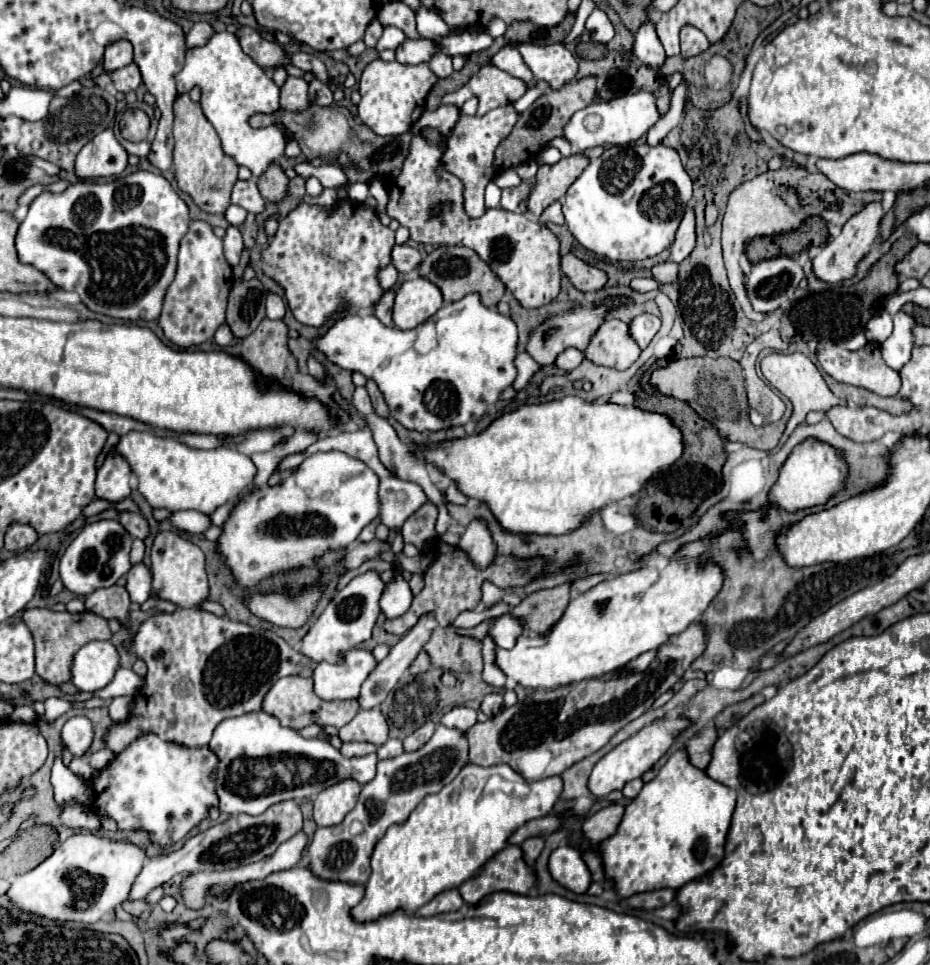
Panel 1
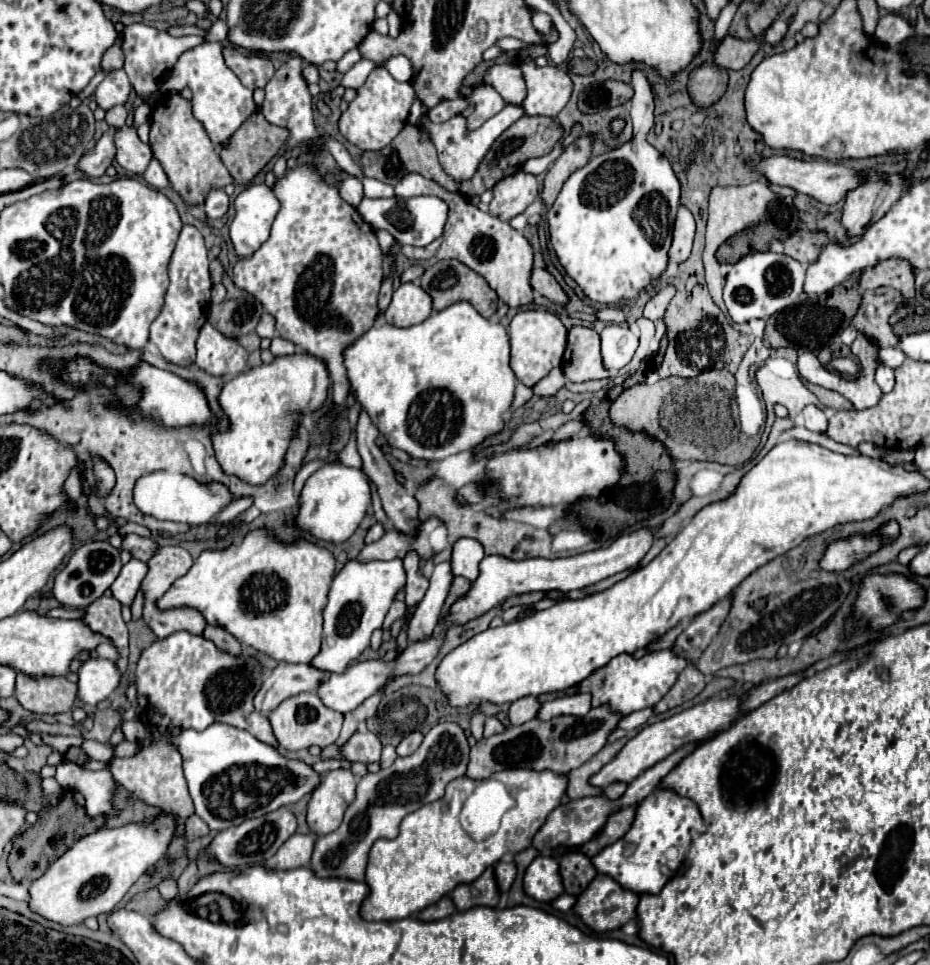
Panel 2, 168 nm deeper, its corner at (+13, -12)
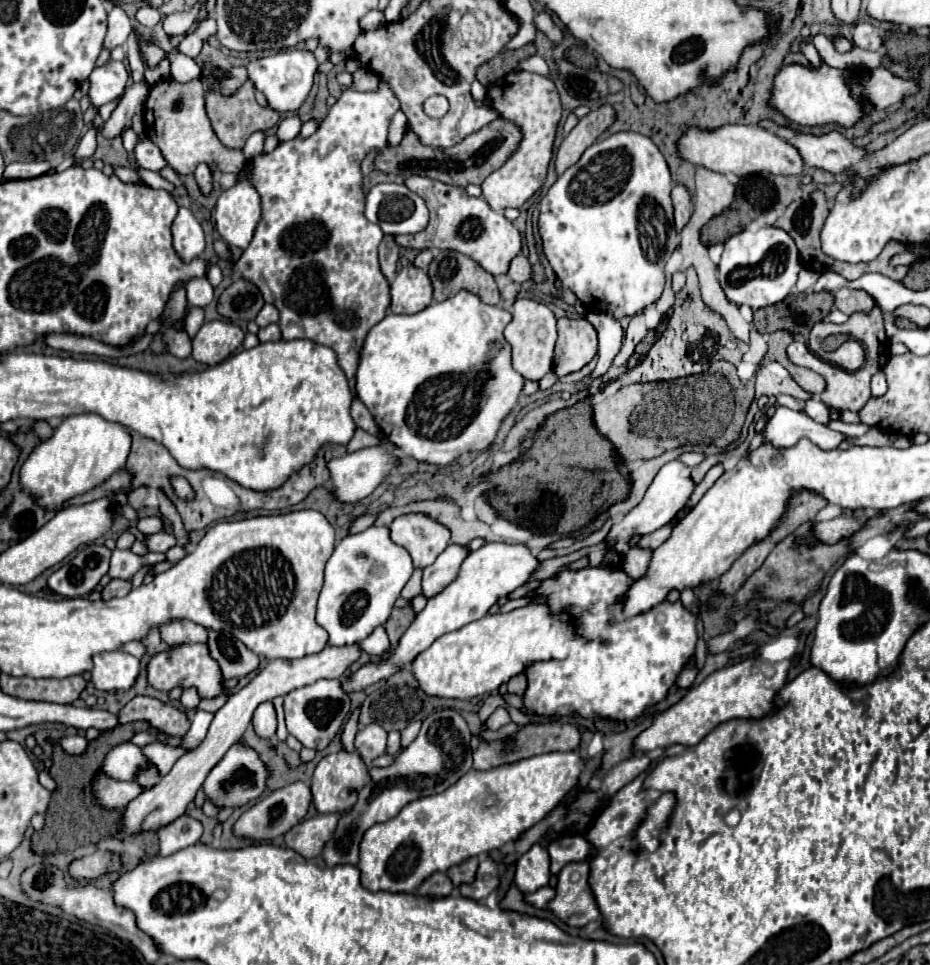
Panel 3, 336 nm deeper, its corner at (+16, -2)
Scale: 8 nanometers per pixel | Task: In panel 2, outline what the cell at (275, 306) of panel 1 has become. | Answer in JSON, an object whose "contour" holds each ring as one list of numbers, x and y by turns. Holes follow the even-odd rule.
{"contour":[[263,313,263,317,261,317,261,321,257,323,255,331,257,331,259,337,269,337,269,339,271,339,271,337,275,335,275,319,273,319,269,313]]}

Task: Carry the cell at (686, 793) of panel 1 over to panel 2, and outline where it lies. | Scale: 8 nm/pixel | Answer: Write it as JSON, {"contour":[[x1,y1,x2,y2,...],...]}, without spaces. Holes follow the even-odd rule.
{"contour":[[657,787,643,801,639,801,629,831,619,841,605,847,591,861,597,873,607,873,615,881,619,881,623,889,631,889,637,895,657,895,667,885,667,881,677,875,681,863,685,861,691,847,693,831,703,833,705,829,707,827,703,815,695,801,691,801,689,797,681,797,671,789],[629,847,633,847,631,853,627,853]]}

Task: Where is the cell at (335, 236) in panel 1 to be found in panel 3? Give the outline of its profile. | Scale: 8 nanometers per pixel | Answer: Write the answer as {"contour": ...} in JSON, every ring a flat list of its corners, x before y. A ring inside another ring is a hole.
{"contour":[[384,81,374,93,348,89,330,107,314,135,280,143,272,153,262,153,250,163,250,181,260,195,262,217,250,245,236,261,234,271,256,283,264,301,272,303,280,311,280,329,284,339,310,339,330,347,338,355,338,363,348,379,356,375,366,333,386,317,390,307,390,285,378,265,378,245,384,233,376,223,370,223,364,217,360,165,372,149,386,147,388,125,398,109,400,103]]}

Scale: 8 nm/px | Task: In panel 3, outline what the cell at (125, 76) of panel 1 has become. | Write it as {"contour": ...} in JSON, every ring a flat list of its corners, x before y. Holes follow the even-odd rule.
{"contour":[[110,59,106,65,96,67,88,77,88,99,94,107,100,107,118,95,124,93,124,87,130,79,128,67,122,61]]}

